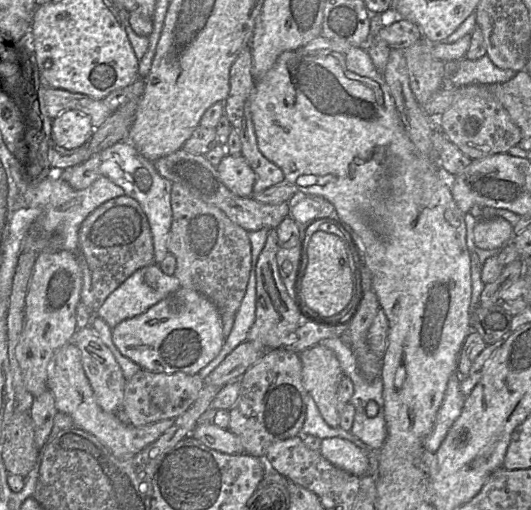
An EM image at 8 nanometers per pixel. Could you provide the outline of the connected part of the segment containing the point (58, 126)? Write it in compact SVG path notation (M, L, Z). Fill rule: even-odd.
M76 109L65 110L42 125L48 141L65 149L84 145L95 130L89 116Z

